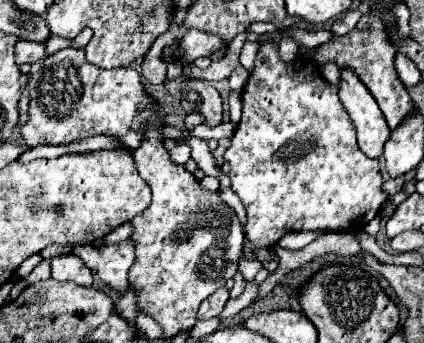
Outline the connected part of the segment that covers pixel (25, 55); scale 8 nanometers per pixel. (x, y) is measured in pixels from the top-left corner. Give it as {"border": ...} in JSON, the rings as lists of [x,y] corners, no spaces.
{"border":[[[18,41],[16,43],[16,63],[36,63],[38,59],[46,57],[46,45],[44,43],[28,43]]]}

